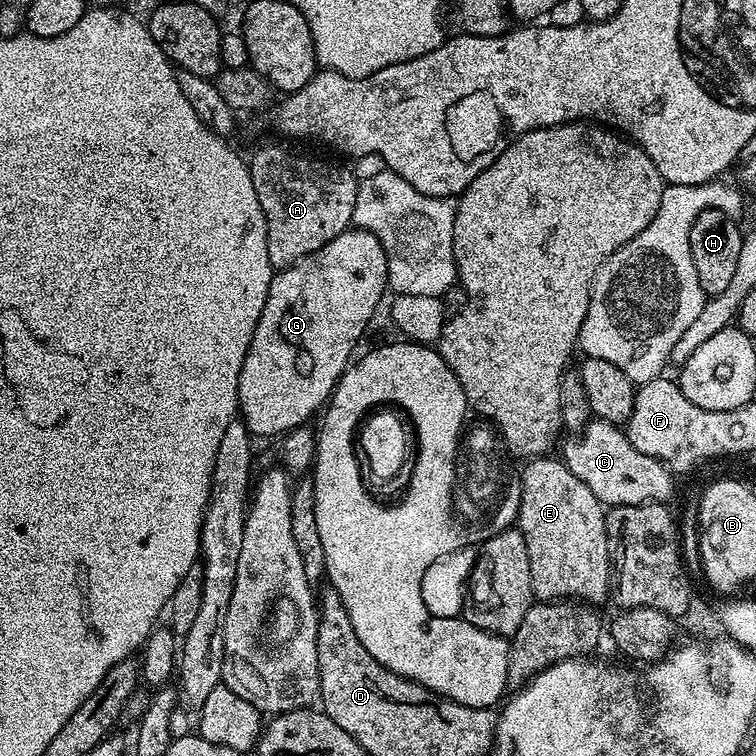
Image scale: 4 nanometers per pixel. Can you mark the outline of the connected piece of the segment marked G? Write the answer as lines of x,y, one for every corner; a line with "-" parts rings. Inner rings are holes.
359,230
338,234
322,250
314,250
314,254
273,275
252,341
244,354
236,391
239,415
253,437
286,434
327,405
340,375
353,359
352,351
360,335
367,330
386,293
387,282
388,255
374,234

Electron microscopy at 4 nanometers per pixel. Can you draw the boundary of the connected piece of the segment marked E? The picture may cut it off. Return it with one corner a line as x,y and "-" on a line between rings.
532,458
524,472
519,473
520,521
518,527
526,538
526,554
530,558
532,594
540,602
587,602
600,606
610,596
610,577
614,568
610,563
610,541
606,523
606,508
600,499
564,465
563,459

